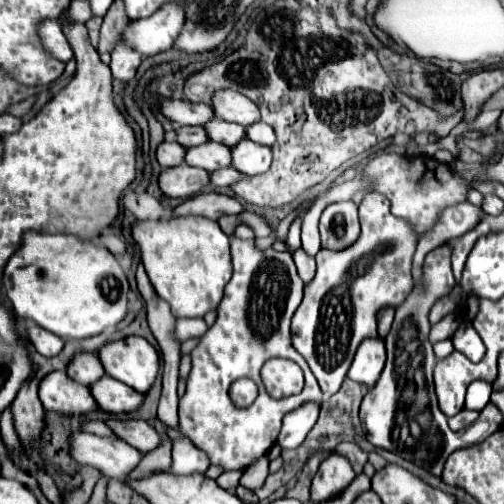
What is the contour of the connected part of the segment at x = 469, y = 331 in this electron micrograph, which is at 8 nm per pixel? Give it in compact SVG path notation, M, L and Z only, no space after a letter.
M465 321L461 323L451 340L454 349L461 351L463 355L467 355L473 363L478 363L483 359L483 355L485 355L485 345L483 345L481 337L477 335L471 322Z

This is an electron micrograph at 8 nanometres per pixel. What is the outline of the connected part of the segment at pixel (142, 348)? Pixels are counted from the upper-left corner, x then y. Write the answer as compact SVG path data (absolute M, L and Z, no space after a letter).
M127 337L99 349L99 359L109 377L147 393L159 373L159 353L143 337Z

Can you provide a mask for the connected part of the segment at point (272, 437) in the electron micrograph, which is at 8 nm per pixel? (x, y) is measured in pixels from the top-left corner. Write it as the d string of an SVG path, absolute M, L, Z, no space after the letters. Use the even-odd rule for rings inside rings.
M231 235L233 277L225 287L217 321L199 339L191 351L191 373L187 391L179 399L179 429L205 451L211 465L223 471L245 471L253 467L277 441L283 417L305 403L323 403L323 393L305 359L293 349L289 323L291 315L303 299L303 281L297 275L291 253L279 253L273 247L259 249L255 239ZM283 357L295 361L305 373L305 389L301 395L273 399L261 383L261 367L267 359ZM249 377L259 383L259 397L251 407L239 409L229 401L229 385L235 379Z

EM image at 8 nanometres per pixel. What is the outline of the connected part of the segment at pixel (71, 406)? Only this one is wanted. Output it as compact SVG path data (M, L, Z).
M55 371L39 385L39 399L45 411L61 415L87 415L97 409L97 401L91 391L73 379L65 371Z

